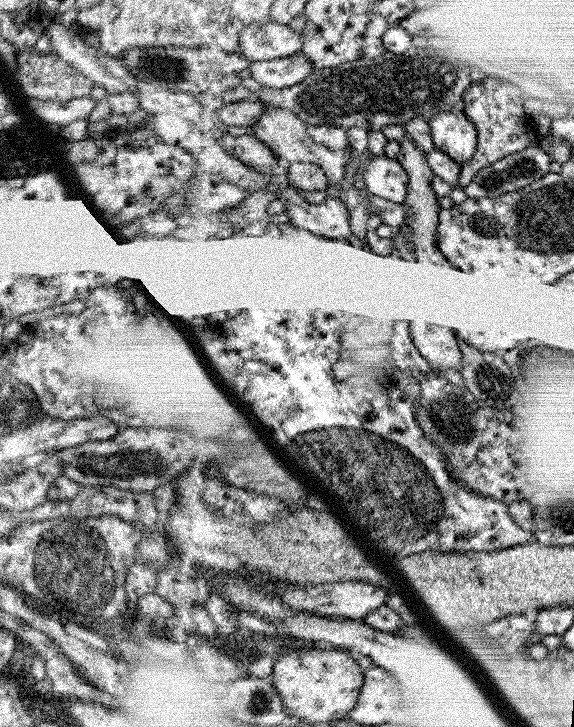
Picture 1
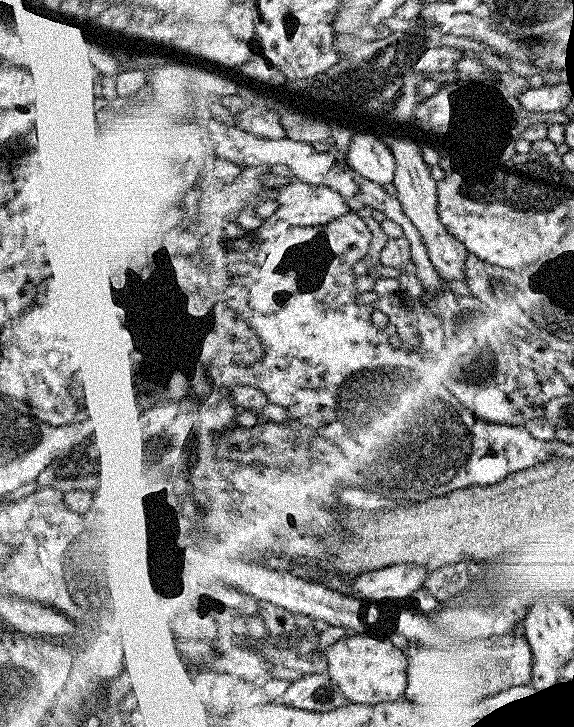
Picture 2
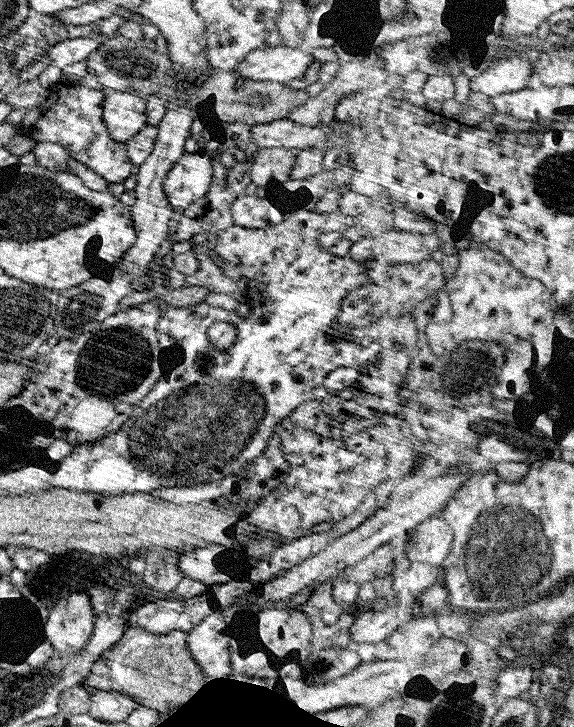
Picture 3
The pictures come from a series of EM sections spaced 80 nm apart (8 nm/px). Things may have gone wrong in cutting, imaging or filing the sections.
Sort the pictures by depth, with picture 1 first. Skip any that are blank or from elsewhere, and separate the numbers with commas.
1, 2, 3

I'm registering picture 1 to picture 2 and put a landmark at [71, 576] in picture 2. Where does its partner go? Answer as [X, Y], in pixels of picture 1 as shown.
[43, 560]

